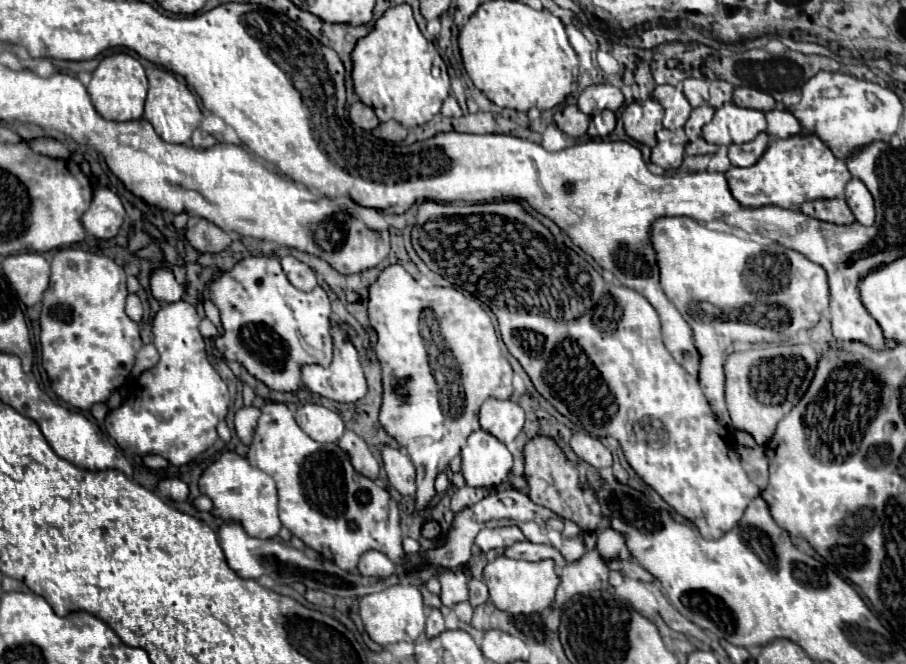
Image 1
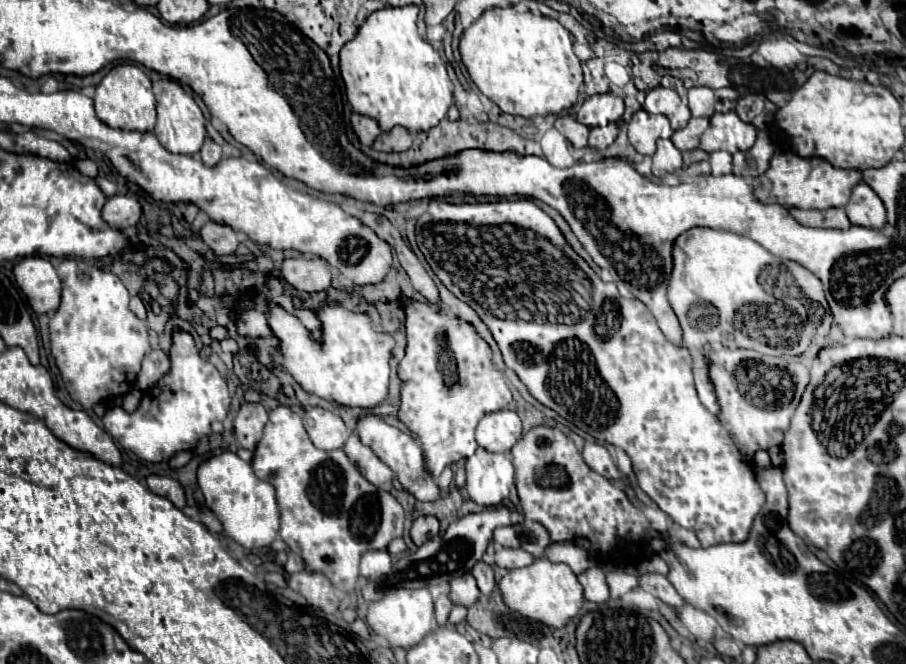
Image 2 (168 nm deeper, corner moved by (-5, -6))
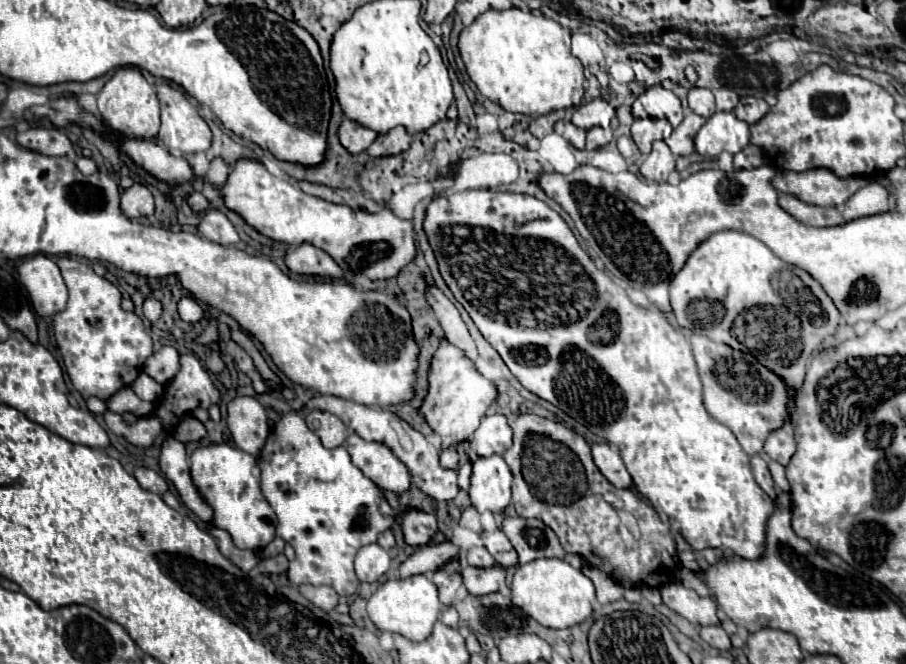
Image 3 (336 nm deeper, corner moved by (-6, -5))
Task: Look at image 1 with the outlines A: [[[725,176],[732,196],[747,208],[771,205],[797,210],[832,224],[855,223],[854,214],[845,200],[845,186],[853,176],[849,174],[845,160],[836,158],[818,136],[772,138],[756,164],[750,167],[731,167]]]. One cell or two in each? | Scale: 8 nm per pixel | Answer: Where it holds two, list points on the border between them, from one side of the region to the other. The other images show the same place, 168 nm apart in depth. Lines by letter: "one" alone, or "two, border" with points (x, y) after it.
A: two, border (844, 197), (807, 200), (799, 206), (799, 210)

